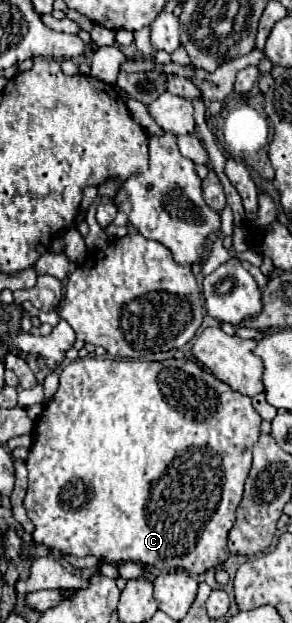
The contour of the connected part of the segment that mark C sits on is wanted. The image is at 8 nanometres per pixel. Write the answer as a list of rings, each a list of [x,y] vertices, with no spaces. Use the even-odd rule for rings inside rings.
[[[88,356],[88,358],[82,358],[82,360],[74,360],[70,364],[64,366],[64,370],[60,372],[60,388],[56,390],[54,398],[44,406],[42,414],[36,418],[36,424],[34,424],[34,442],[30,446],[30,452],[28,452],[28,458],[26,458],[26,468],[28,468],[28,492],[26,492],[26,498],[24,498],[24,508],[26,508],[26,514],[28,518],[32,520],[34,524],[34,532],[32,532],[32,538],[40,544],[46,544],[46,546],[52,546],[64,554],[72,554],[72,556],[96,556],[100,562],[112,562],[112,564],[124,564],[124,562],[136,562],[136,564],[148,564],[148,566],[154,566],[162,572],[172,572],[172,570],[186,570],[190,574],[204,574],[212,568],[222,568],[226,558],[230,556],[228,552],[228,534],[230,534],[230,528],[234,526],[234,516],[236,516],[236,508],[242,500],[242,494],[244,494],[244,482],[246,482],[246,476],[250,472],[250,464],[252,464],[252,446],[256,444],[258,436],[260,436],[260,422],[262,418],[258,416],[258,412],[252,408],[252,402],[248,396],[242,396],[238,392],[234,392],[228,384],[220,382],[216,376],[212,376],[210,372],[206,372],[202,366],[198,366],[196,360],[192,358],[180,358],[180,360],[164,360],[164,362],[134,362],[134,360],[112,360],[112,358],[96,358],[96,356]]]

